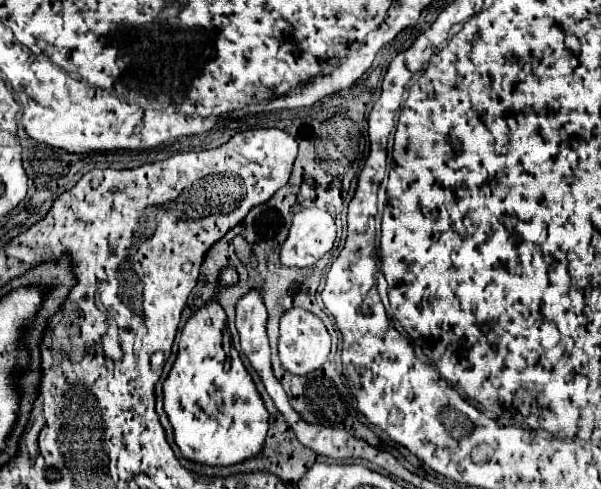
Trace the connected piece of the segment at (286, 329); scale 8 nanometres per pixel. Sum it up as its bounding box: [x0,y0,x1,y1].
[278,307,330,375]

